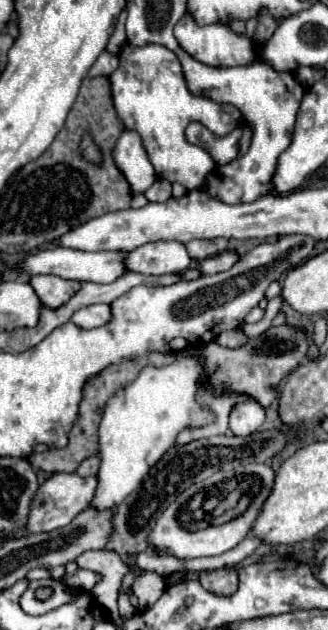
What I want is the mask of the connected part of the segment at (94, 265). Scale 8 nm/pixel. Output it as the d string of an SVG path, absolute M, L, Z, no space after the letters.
M55 247L55 249L45 249L35 255L27 255L23 261L23 273L25 275L39 275L39 273L49 273L57 275L63 279L73 279L73 281L91 281L91 283L113 283L115 279L123 277L127 273L127 267L123 267L123 255L125 251L75 251L67 247Z

